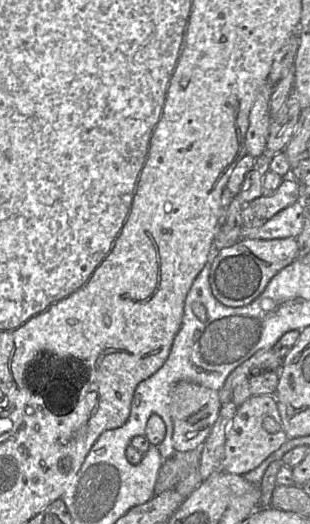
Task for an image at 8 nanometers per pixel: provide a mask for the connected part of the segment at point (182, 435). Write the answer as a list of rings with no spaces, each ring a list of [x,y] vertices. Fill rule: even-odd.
[[[181,381],[170,392],[170,414],[174,425],[173,446],[176,452],[188,452],[206,441],[218,419],[222,404],[219,391]]]

